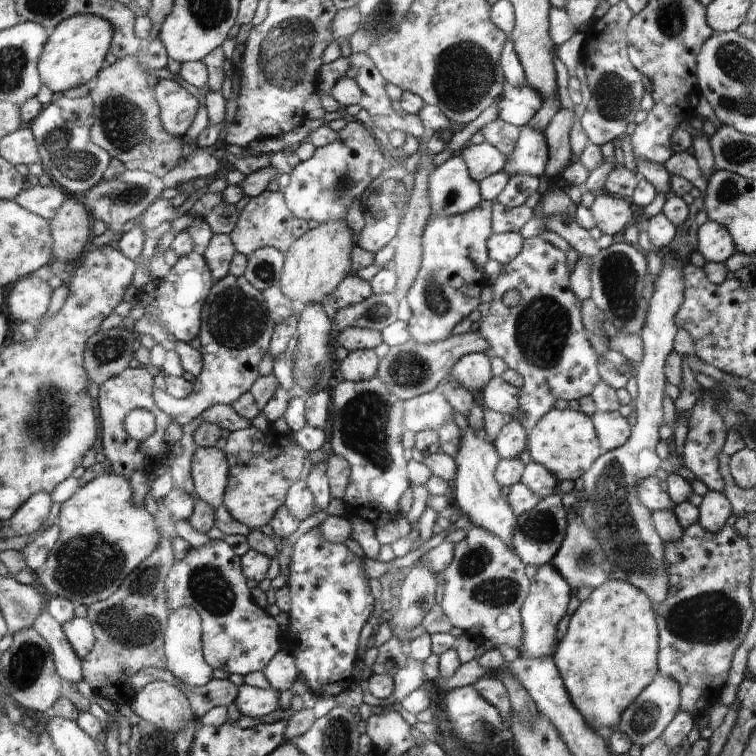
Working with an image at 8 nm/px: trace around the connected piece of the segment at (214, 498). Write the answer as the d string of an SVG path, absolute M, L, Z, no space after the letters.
M197 447L193 458L194 488L200 500L214 510L224 504L229 484L229 461L217 447Z

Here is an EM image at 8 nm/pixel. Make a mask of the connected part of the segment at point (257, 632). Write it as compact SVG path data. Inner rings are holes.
M210 539L210 544L202 548L193 548L182 561L177 561L173 572L169 574L167 581L170 606L175 609L192 606L201 614L201 639L204 660L218 670L224 670L228 674L247 674L263 671L266 665L280 650L278 642L278 624L274 618L270 618L264 608L258 608L252 602L252 594L248 588L248 582L240 570L240 556L234 554L234 550L224 540Z

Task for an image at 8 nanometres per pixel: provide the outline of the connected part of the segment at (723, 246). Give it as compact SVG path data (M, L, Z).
M707 220L697 231L696 249L706 262L726 262L737 252L736 243L725 226Z

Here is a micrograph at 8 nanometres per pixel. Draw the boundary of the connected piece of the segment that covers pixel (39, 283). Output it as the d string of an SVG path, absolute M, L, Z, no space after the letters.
M34 275L18 282L8 291L8 313L15 323L24 321L37 324L49 313L53 304L50 282Z

